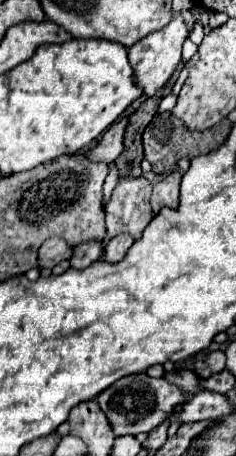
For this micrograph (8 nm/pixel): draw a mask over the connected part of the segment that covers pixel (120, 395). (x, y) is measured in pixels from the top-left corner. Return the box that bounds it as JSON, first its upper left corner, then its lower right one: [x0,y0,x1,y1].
[103,374,185,436]

